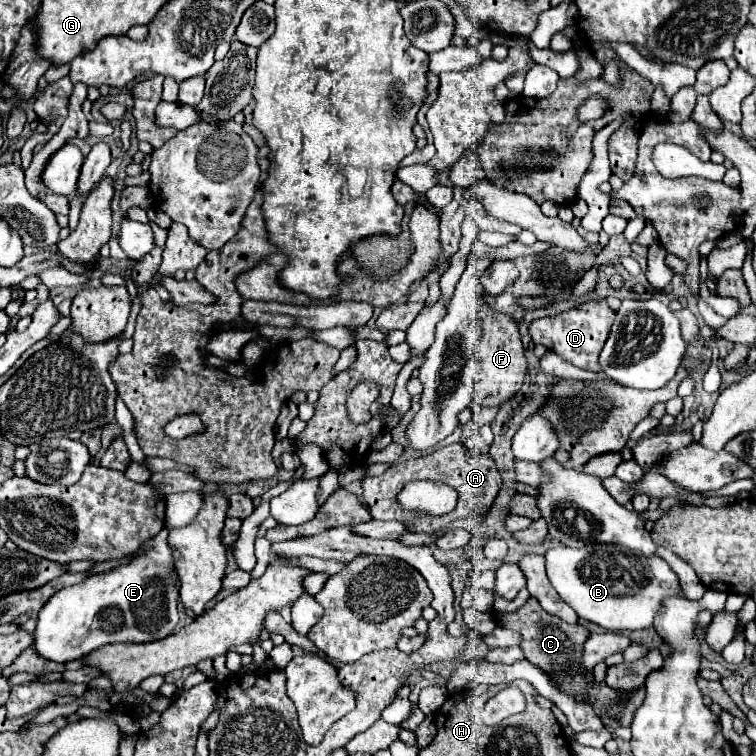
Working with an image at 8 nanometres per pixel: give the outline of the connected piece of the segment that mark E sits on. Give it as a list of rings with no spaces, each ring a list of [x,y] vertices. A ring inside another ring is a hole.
[[[161,530],[155,538],[149,538],[143,544],[139,554],[127,566],[119,566],[105,574],[95,574],[75,586],[59,590],[53,598],[49,598],[49,602],[45,602],[37,614],[37,628],[33,632],[33,646],[37,654],[51,662],[71,662],[87,656],[89,652],[105,644],[113,644],[113,642],[139,644],[139,642],[151,642],[169,636],[175,624],[179,622],[179,610],[177,610],[179,590],[171,582],[171,572],[175,572],[173,554],[167,544],[167,530]],[[149,552],[153,552],[151,558],[147,556]]]

